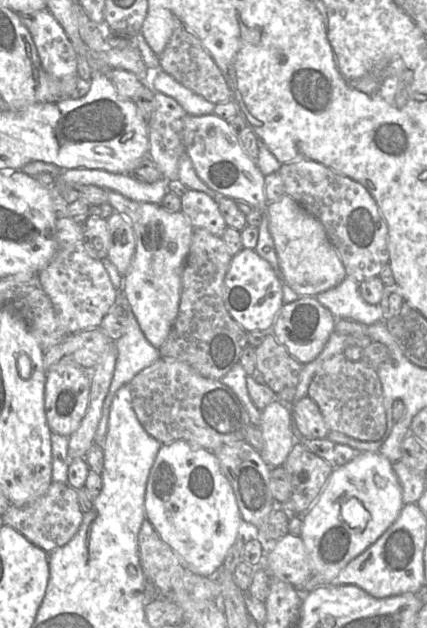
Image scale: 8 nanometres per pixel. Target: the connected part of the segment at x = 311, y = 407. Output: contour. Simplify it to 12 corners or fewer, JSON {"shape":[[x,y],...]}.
{"shape":[[306,396],[291,404],[293,426],[303,438],[330,431],[318,405]]}

